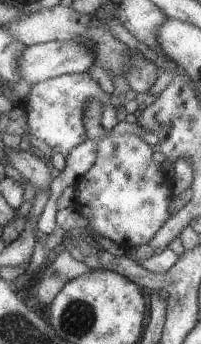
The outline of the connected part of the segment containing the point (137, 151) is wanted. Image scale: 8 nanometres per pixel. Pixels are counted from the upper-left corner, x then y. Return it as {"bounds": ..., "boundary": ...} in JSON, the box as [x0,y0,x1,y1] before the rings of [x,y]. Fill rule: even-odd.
{"bounds":[75,100,173,249],"boundary":[[[87,100],[83,112],[83,126],[86,135],[95,142],[96,156],[93,166],[75,180],[77,212],[85,218],[86,229],[109,239],[121,249],[147,245],[165,220],[170,218],[167,207],[173,196],[172,179],[153,161],[156,148],[143,142],[139,135],[112,135],[103,131],[99,100]]]}

